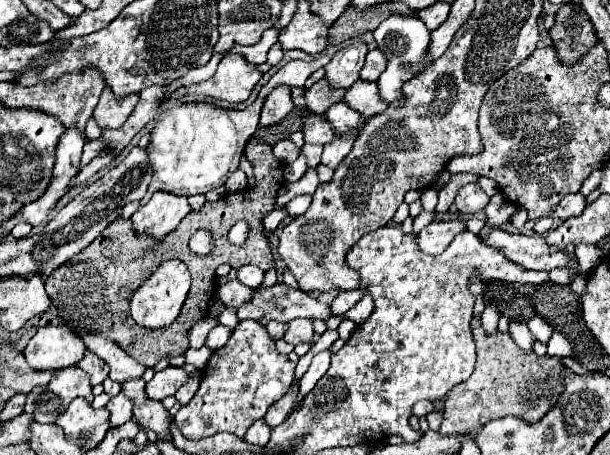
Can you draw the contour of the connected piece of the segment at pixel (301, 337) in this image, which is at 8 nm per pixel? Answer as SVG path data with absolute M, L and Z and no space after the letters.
M294 319L290 321L290 327L284 335L284 339L292 345L298 345L298 343L310 343L314 337L314 327L312 327L312 321L310 319Z

